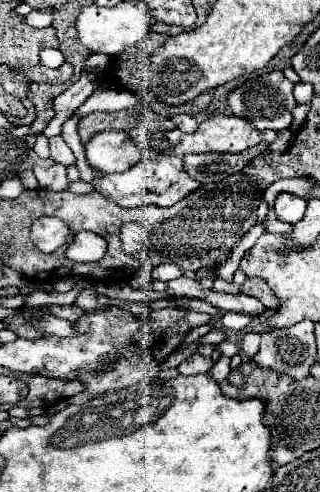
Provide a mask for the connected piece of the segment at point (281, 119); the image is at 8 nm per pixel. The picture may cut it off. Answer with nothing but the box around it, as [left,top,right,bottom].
[228,71,296,131]

